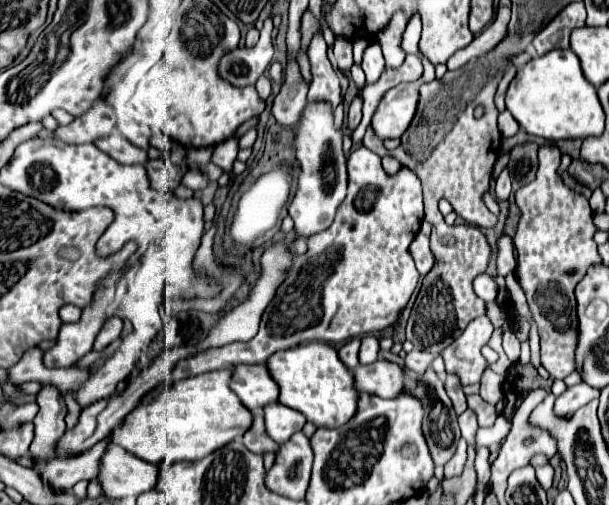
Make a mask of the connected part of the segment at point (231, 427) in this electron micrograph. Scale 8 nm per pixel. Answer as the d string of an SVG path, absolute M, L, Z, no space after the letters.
M216 370L166 386L156 400L138 404L124 418L112 432L112 442L152 464L202 460L210 452L230 444L230 440L244 436L252 424L252 412L230 388L232 374L232 370Z

